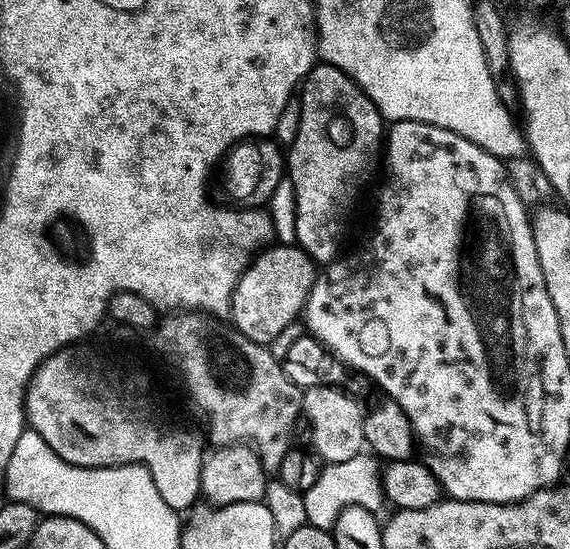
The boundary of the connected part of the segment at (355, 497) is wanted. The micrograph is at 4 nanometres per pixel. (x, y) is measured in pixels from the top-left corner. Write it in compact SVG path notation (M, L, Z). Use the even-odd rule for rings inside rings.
M363 452L343 463L323 465L319 478L305 490L300 500L302 500L302 514L306 517L303 519L309 525L328 531L333 531L336 516L340 516L340 512L344 512L344 508L349 506L368 508L375 512L381 511L381 506L384 506L384 495L379 459L369 452Z

